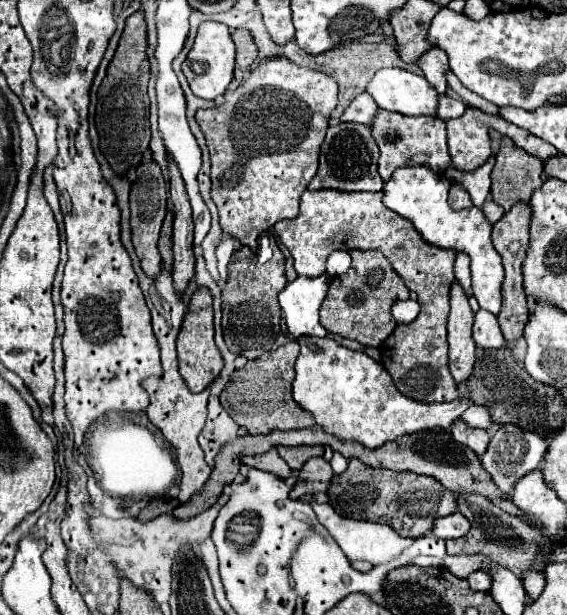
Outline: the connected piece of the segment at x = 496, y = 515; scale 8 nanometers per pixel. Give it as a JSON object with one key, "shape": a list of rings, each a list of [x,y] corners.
{"shape":[[[456,492],[454,496],[456,496],[460,514],[464,514],[464,518],[468,518],[470,522],[470,530],[468,530],[468,536],[446,542],[448,554],[486,554],[498,564],[502,564],[504,568],[512,570],[516,576],[520,576],[526,568],[532,566],[532,560],[534,560],[532,556],[536,554],[536,548],[550,544],[540,536],[540,532],[524,524],[522,518],[500,510],[492,500],[476,492]]]}

